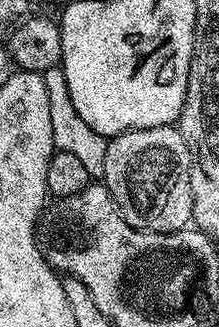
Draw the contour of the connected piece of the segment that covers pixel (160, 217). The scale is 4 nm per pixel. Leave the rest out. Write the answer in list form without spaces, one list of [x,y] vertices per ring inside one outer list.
[[[174,125],[129,129],[109,138],[101,180],[126,222],[153,233],[175,233],[193,222],[190,152]]]

